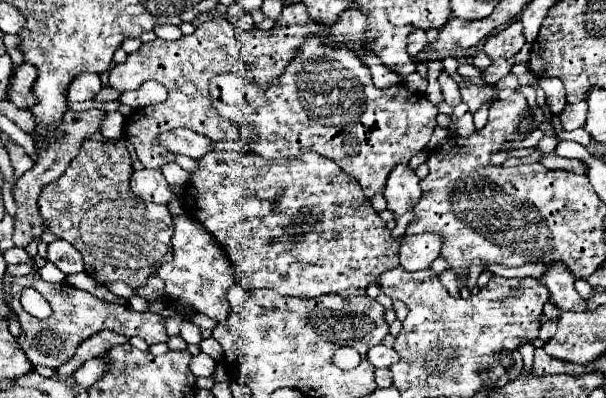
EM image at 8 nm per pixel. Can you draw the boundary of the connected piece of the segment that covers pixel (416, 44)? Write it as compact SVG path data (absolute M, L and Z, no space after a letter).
M413 30L411 34L409 34L409 46L407 46L407 52L411 54L411 56L417 56L425 46L427 46L429 42L427 42L427 36L425 36L425 30Z

